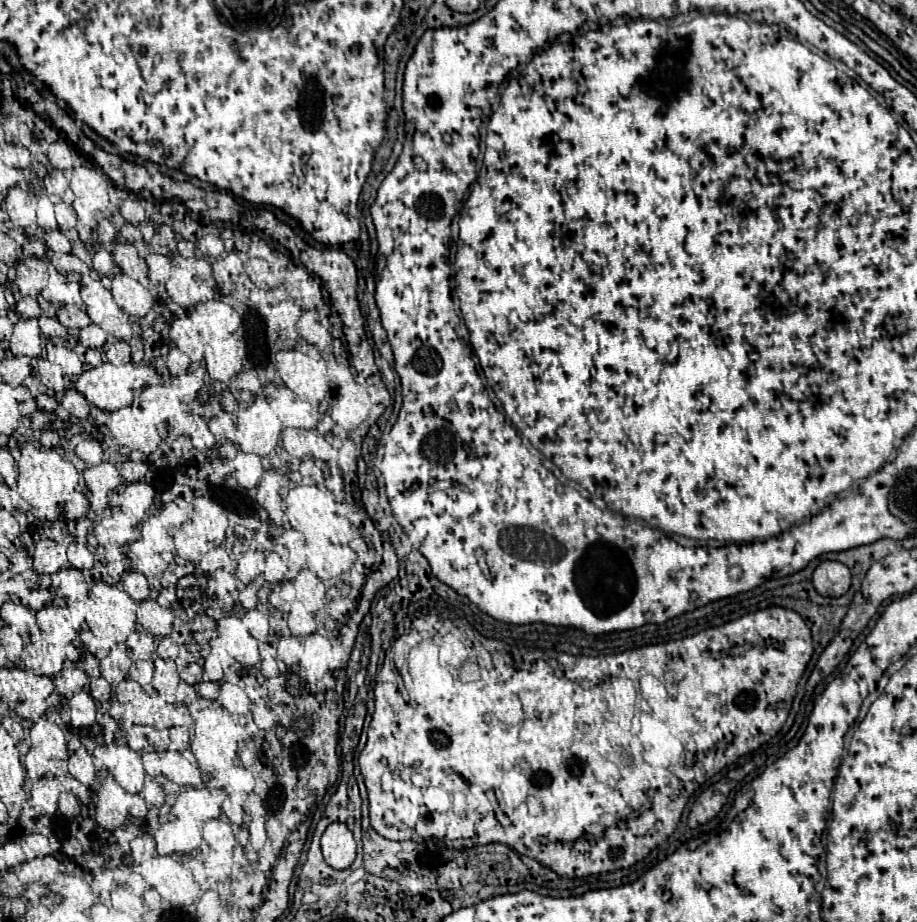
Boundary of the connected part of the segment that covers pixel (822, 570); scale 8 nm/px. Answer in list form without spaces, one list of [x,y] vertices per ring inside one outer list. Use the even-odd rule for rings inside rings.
[[[822,561],[812,575],[814,589],[824,597],[840,597],[850,589],[850,571],[844,563]]]

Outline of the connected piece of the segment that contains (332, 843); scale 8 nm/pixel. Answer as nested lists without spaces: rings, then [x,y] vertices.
[[[330,823],[322,835],[322,855],[332,869],[348,869],[356,857],[356,841],[344,823]]]

